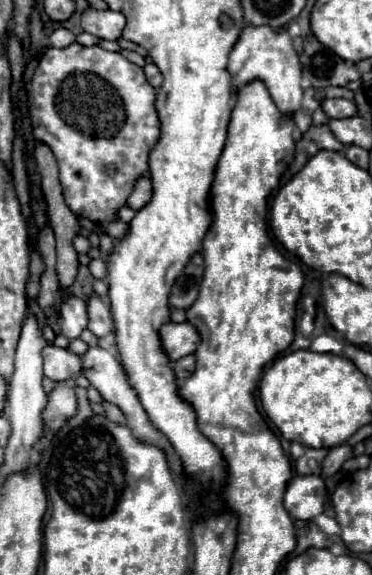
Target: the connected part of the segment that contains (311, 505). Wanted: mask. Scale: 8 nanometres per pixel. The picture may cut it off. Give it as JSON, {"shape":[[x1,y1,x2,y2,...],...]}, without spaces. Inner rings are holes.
{"shape":[[295,475,287,483,285,509,293,519,315,519,323,513,325,483,319,475]]}

